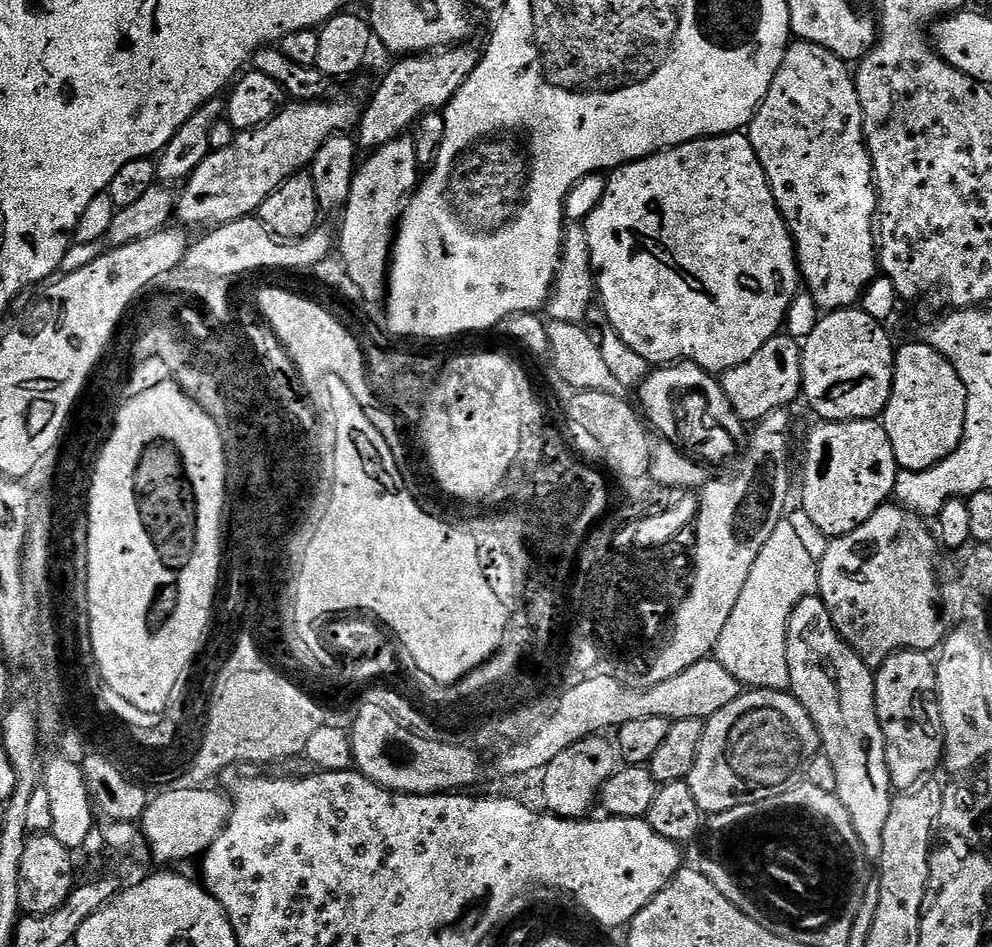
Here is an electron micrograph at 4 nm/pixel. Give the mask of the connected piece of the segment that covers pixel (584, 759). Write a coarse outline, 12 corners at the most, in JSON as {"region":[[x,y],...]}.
{"region":[[611,739],[574,742],[542,769],[547,811],[578,820],[618,771]]}

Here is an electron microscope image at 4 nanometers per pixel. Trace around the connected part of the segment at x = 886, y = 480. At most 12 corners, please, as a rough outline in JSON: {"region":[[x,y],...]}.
{"region":[[879,419],[816,422],[802,510],[826,538],[889,503]]}

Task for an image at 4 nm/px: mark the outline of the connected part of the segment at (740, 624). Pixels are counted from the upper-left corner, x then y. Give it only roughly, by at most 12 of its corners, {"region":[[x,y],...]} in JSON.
{"region":[[778,522],[714,658],[749,689],[789,687],[788,623],[818,561]]}

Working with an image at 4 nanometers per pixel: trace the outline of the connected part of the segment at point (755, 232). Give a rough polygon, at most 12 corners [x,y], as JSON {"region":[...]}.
{"region":[[743,131],[620,165],[607,327],[723,374],[785,327],[792,231]]}

